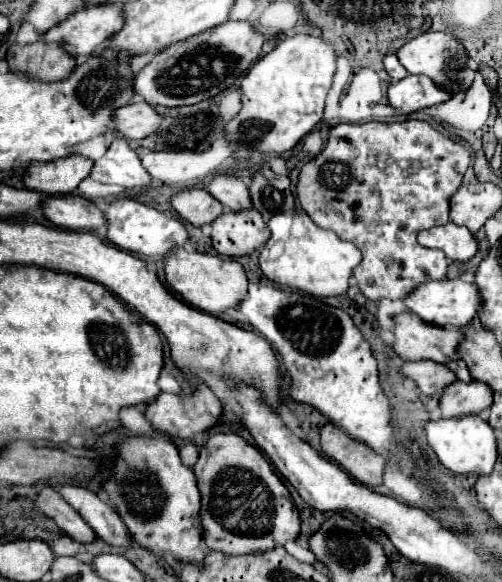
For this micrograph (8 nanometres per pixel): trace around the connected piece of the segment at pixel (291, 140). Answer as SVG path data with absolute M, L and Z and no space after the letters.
M297 33L281 41L271 53L261 57L241 83L243 107L225 127L225 133L237 147L237 159L247 157L247 147L259 151L283 153L293 149L321 119L325 97L337 71L335 47L323 37Z

